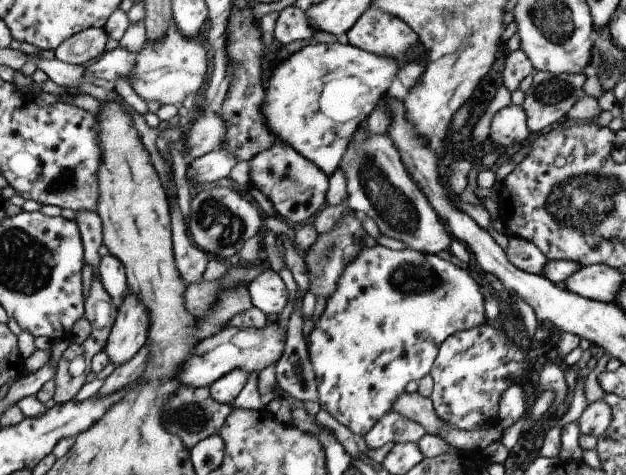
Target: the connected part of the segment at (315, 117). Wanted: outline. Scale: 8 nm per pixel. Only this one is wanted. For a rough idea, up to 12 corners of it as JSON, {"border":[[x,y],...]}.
{"border":[[311,42],[272,70],[265,126],[329,178],[405,62]]}

